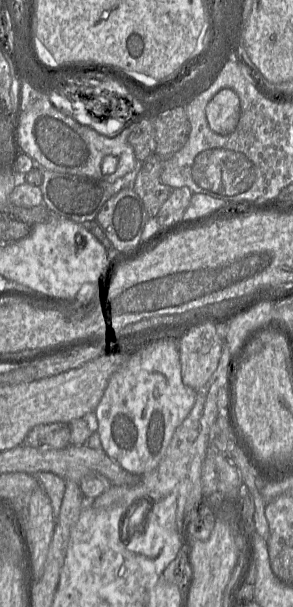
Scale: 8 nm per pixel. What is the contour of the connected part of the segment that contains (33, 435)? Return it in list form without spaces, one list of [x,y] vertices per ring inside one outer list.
[[[68,423],[40,424],[28,432],[23,445],[39,449],[63,449],[70,445],[70,435]]]

